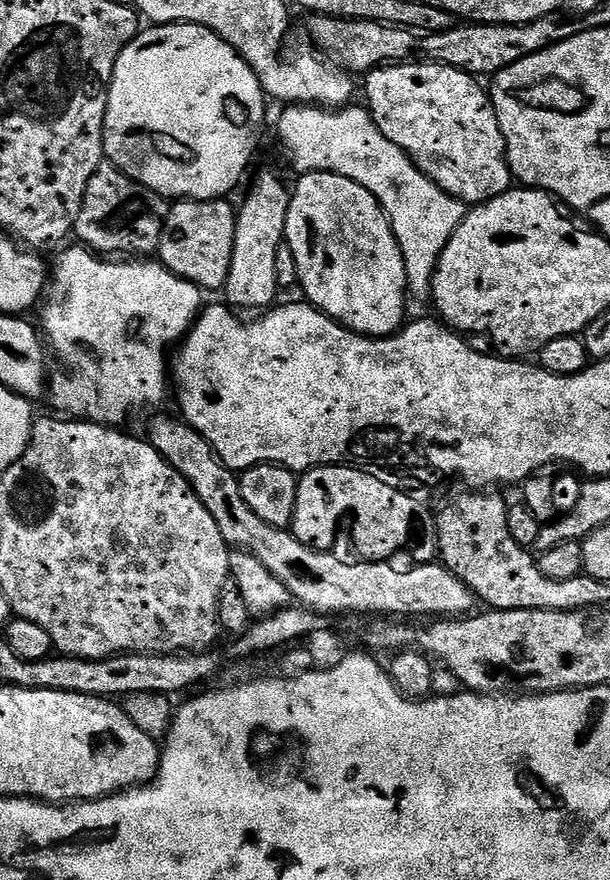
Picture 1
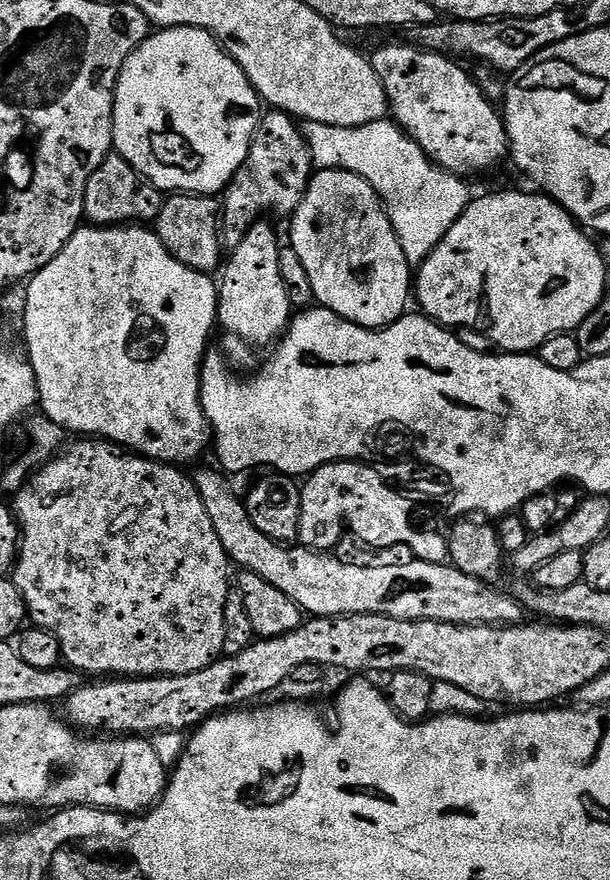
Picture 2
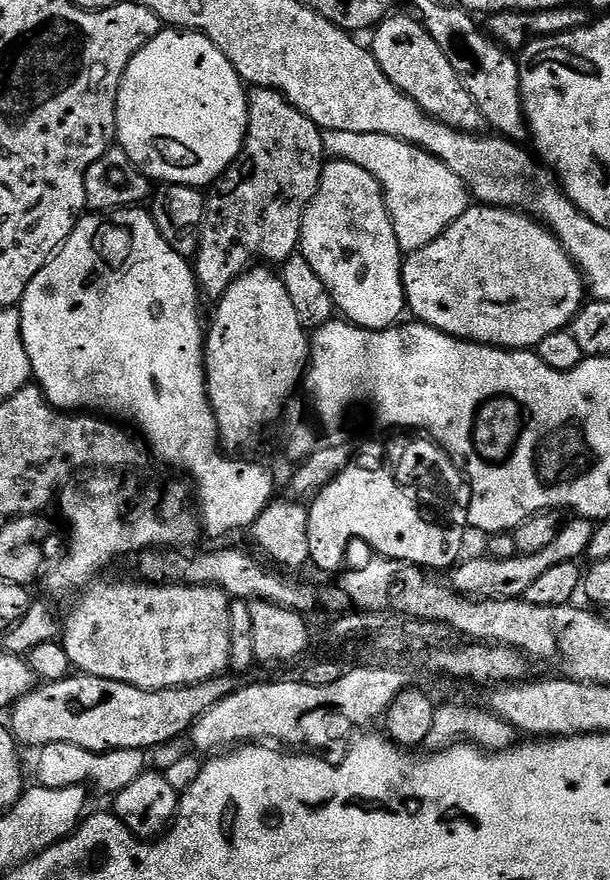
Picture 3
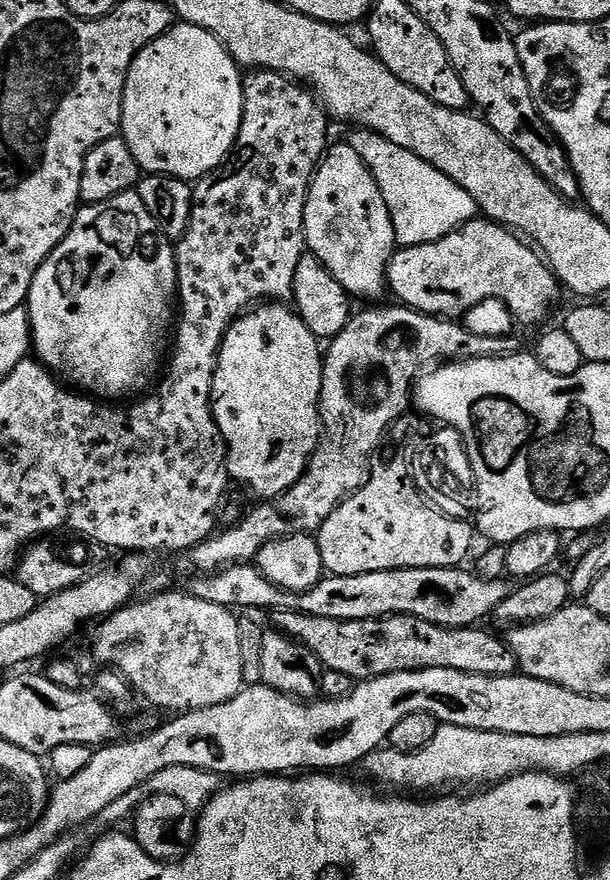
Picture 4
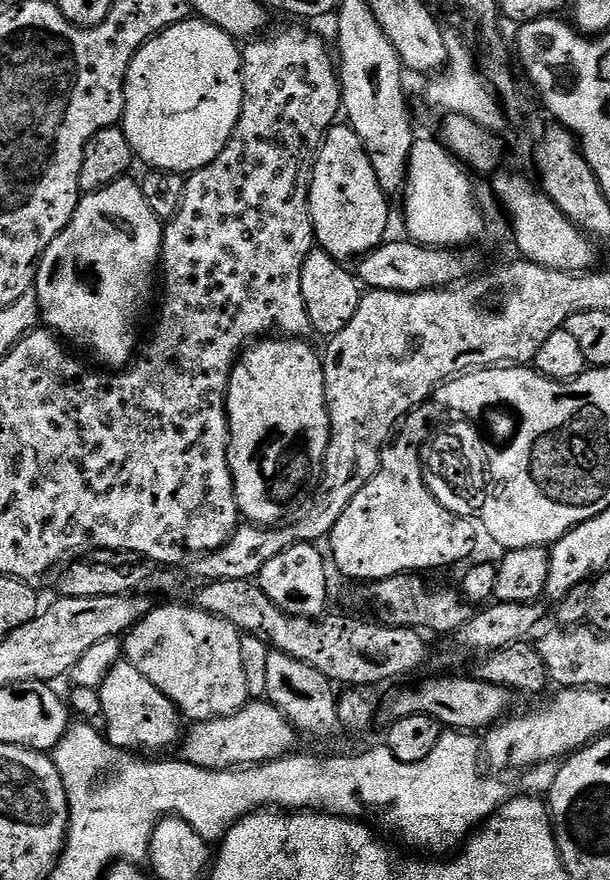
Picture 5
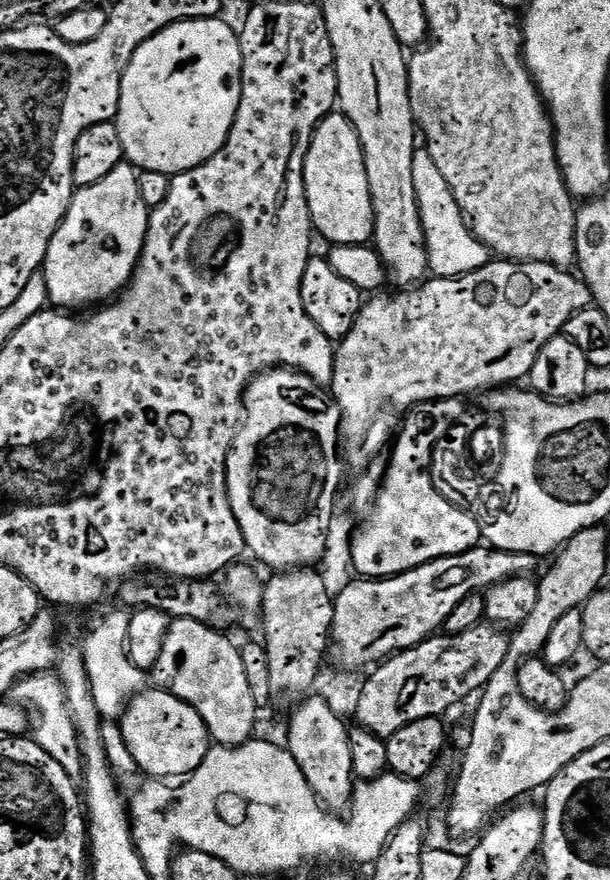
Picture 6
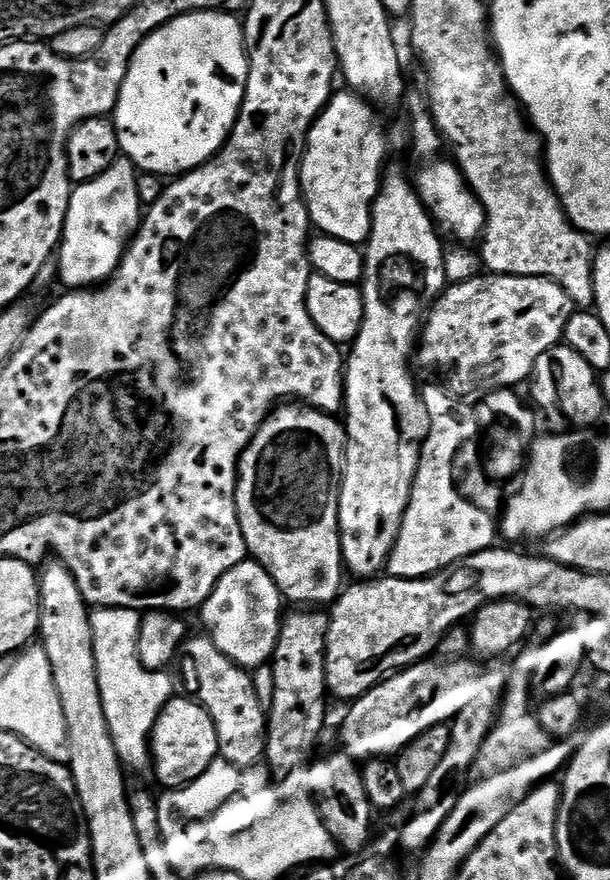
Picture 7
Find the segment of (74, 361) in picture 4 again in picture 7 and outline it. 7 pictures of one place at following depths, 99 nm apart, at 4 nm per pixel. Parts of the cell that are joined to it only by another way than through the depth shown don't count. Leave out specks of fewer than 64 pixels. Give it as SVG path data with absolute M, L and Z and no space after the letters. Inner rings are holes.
M121 158L114 161L106 174L98 174L98 178L73 187L58 249L58 280L65 284L65 289L87 290L103 285L120 265L142 219L137 175L136 165Z

